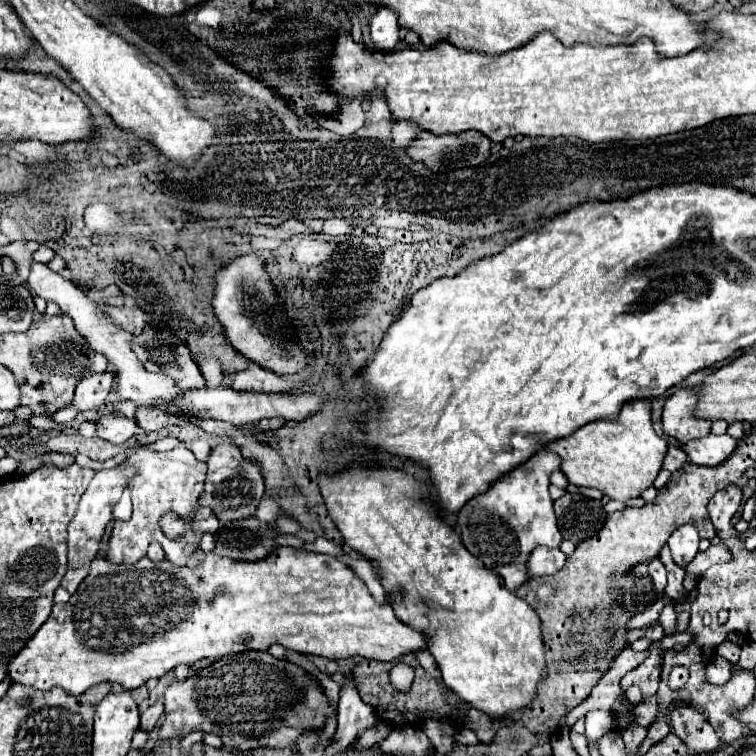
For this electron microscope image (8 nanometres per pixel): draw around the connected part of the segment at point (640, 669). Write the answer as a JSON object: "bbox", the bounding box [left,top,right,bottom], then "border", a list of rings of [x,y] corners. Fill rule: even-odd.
{"bbox":[622,647,662,701],"border":[[[660,647],[652,649],[650,655],[646,657],[646,661],[642,665],[638,665],[636,669],[632,669],[630,673],[626,673],[624,679],[622,679],[622,683],[634,683],[642,691],[642,701],[656,695],[656,691],[658,691],[660,653],[662,653]]]}

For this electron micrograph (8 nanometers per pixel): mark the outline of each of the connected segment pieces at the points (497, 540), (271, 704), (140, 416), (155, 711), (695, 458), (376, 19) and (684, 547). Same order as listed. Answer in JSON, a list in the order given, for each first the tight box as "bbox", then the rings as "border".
[{"bbox":[458,451,562,591],"border":[[[538,451],[530,461],[498,479],[486,493],[474,497],[458,513],[458,525],[464,547],[478,557],[490,571],[504,579],[504,587],[516,591],[528,579],[528,557],[538,545],[558,547],[562,535],[558,531],[552,499],[548,495],[550,475],[560,471],[560,459],[552,451]]]},{"bbox":[154,651,334,751],"border":[[[246,651],[224,657],[204,669],[198,669],[196,675],[186,677],[184,681],[172,681],[164,689],[164,723],[158,727],[158,741],[154,751],[160,743],[184,737],[192,731],[214,733],[222,739],[224,749],[230,751],[250,751],[258,747],[272,747],[272,749],[286,749],[294,747],[302,733],[320,731],[328,717],[334,715],[334,707],[324,693],[320,681],[286,659],[276,659],[264,651]]]},{"bbox":[136,409,172,431],"border":[[[140,409],[136,413],[136,421],[138,425],[144,429],[144,431],[156,431],[156,429],[162,429],[172,424],[172,417],[162,413],[162,411],[156,411],[156,409]]]},{"bbox":[140,699,162,733],"border":[[[158,699],[156,705],[148,707],[148,709],[140,715],[140,731],[150,733],[150,731],[156,727],[156,721],[158,721],[160,715],[162,715],[162,699]]]},{"bbox":[680,435,736,467],"border":[[[706,435],[694,441],[688,441],[686,445],[680,445],[684,453],[690,457],[692,463],[704,465],[704,467],[714,467],[720,465],[730,453],[736,449],[736,439],[730,435]]]},{"bbox":[370,9,398,51],"border":[[[378,9],[370,21],[370,37],[378,51],[390,51],[398,43],[398,17],[390,9]]]},{"bbox":[668,525,698,567],"border":[[[682,525],[668,537],[668,547],[672,551],[672,559],[684,567],[698,553],[698,531],[694,525]]]}]

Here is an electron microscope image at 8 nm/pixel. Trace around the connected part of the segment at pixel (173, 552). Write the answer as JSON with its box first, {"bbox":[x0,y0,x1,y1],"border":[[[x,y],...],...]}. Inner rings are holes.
{"bbox":[108,447,218,565],"border":[[[138,447],[132,455],[126,457],[124,461],[126,467],[134,467],[136,475],[130,481],[130,491],[132,491],[132,503],[134,503],[134,513],[130,521],[114,521],[112,533],[108,539],[108,561],[114,563],[136,563],[140,557],[146,555],[148,545],[152,541],[158,541],[166,553],[166,557],[174,565],[184,565],[194,549],[200,543],[202,533],[216,533],[218,519],[210,509],[200,507],[198,497],[202,493],[204,477],[206,477],[206,465],[198,461],[192,451],[186,447],[174,447],[170,451],[152,451],[146,447]],[[166,513],[176,513],[186,525],[186,533],[180,539],[168,539],[162,533],[160,519]]]}

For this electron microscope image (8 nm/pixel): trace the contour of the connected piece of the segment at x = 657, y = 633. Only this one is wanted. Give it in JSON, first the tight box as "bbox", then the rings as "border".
{"bbox":[640,623,664,641],"border":[[[652,623],[652,625],[646,625],[644,627],[644,635],[640,639],[648,639],[648,641],[656,641],[656,639],[662,639],[664,633],[662,633],[662,625],[660,623]]]}

